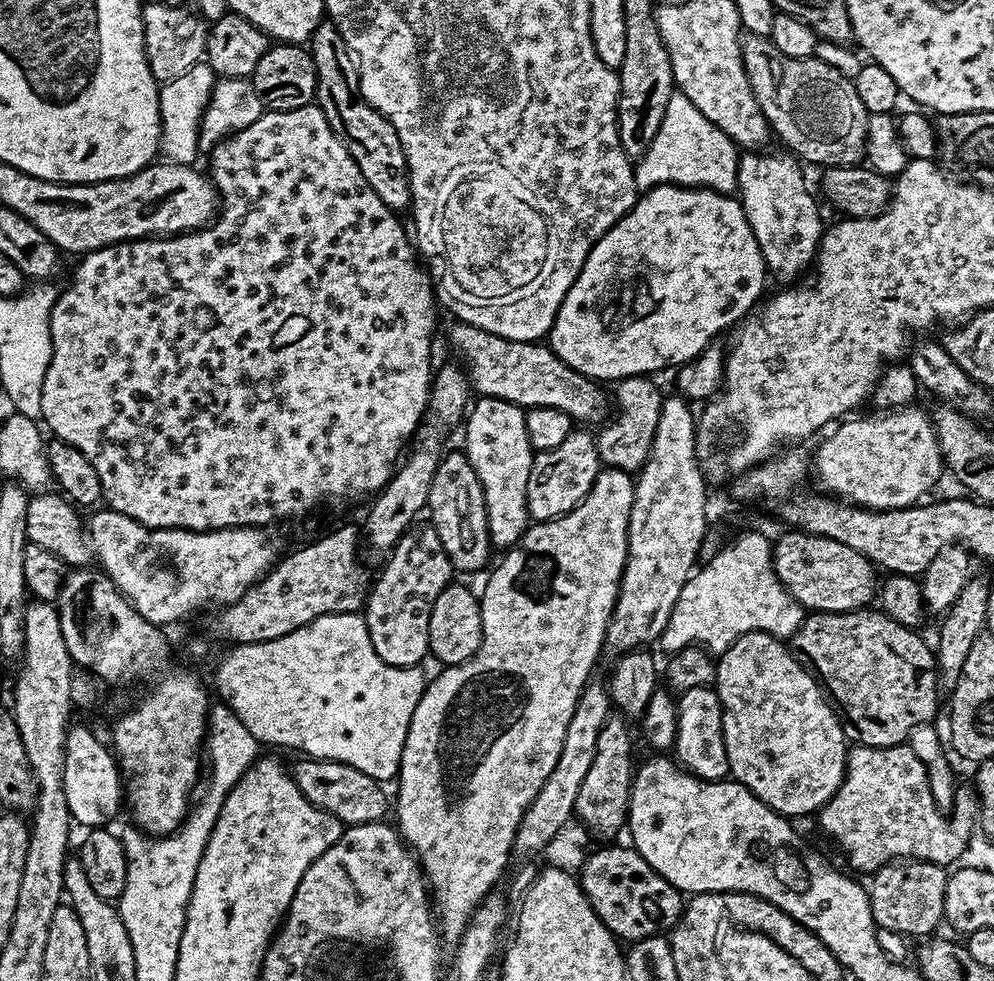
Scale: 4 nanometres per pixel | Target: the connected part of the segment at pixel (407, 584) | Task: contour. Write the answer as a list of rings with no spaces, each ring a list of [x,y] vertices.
[[[431,526],[409,528],[385,560],[388,561],[380,577],[377,580],[375,577],[367,593],[362,615],[379,658],[390,666],[414,667],[421,663],[423,656],[429,655],[430,610],[434,610],[438,594],[453,583],[454,569],[442,546],[442,538],[438,538]]]

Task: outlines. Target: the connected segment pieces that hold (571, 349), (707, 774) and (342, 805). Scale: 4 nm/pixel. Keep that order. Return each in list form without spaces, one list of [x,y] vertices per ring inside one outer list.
[[[658,184],[655,188],[647,189],[633,204],[632,209],[592,247],[578,278],[570,286],[554,318],[546,343],[559,360],[566,362],[566,366],[578,370],[583,376],[597,382],[605,382],[604,380],[615,382],[624,380],[628,376],[656,374],[652,372],[688,363],[701,350],[709,347],[715,341],[712,339],[723,328],[731,329],[733,325],[743,320],[761,299],[760,291],[764,288],[764,276],[766,277],[766,269],[762,250],[758,250],[758,242],[754,238],[754,232],[750,230],[750,222],[746,222],[744,208],[735,195],[715,192],[713,188],[681,188],[678,184]]]
[[[715,687],[694,688],[679,693],[674,756],[693,776],[702,780],[723,780],[729,775],[722,734],[722,706]]]
[[[300,758],[292,773],[296,785],[302,790],[303,796],[307,798],[316,808],[324,812],[332,813],[346,826],[352,827],[360,824],[379,823],[387,816],[386,810],[390,808],[390,800],[387,800],[383,790],[385,788],[379,781],[355,770],[345,763],[334,763],[332,760],[314,760],[311,758]]]

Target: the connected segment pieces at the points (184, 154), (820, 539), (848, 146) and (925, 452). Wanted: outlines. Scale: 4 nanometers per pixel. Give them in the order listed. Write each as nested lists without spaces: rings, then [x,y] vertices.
[[[206,62],[190,66],[186,74],[160,84],[160,152],[173,164],[197,163],[200,123],[218,77]]]
[[[794,530],[773,553],[773,568],[788,593],[810,612],[842,613],[865,609],[875,599],[878,576],[875,565],[856,550],[822,535]]]
[[[745,35],[740,41],[740,53],[742,54],[742,62],[744,63],[744,73],[752,87],[754,98],[758,102],[758,106],[764,115],[764,121],[767,122],[769,129],[785,144],[787,151],[793,157],[799,158],[805,165],[820,164],[821,169],[825,168],[842,168],[845,166],[856,166],[861,163],[864,156],[864,139],[868,133],[868,117],[870,113],[866,110],[866,106],[862,106],[862,98],[858,98],[858,90],[856,89],[853,77],[843,76],[838,70],[834,70],[834,66],[830,66],[826,62],[816,59],[815,55],[803,56],[802,58],[790,58],[783,56],[772,44],[768,36]]]
[[[916,407],[884,410],[876,414],[880,416],[864,416],[861,420],[848,418],[837,432],[829,431],[816,452],[816,460],[814,456],[814,476],[820,479],[821,489],[877,512],[911,508],[923,501],[935,486],[940,468],[942,472],[942,457],[929,413]]]

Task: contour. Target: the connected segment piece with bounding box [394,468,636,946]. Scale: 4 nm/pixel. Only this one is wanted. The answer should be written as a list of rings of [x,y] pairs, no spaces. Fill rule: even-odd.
[[[604,468],[595,478],[594,484],[590,486],[590,490],[585,494],[584,499],[580,501],[576,507],[572,508],[566,515],[558,516],[554,520],[541,520],[533,523],[528,527],[524,535],[520,537],[518,543],[513,544],[511,548],[503,553],[504,556],[500,560],[500,565],[496,569],[493,567],[487,573],[488,581],[484,584],[484,592],[479,593],[480,597],[480,617],[482,618],[482,642],[478,646],[478,650],[466,662],[461,664],[450,664],[441,667],[440,673],[436,677],[432,676],[427,681],[427,688],[422,694],[422,698],[418,702],[418,706],[414,710],[414,718],[410,718],[410,730],[406,734],[406,746],[402,750],[402,758],[400,759],[400,770],[398,773],[398,781],[400,780],[400,797],[394,800],[394,812],[396,808],[396,820],[398,831],[404,837],[405,844],[414,850],[414,855],[420,862],[421,868],[424,869],[426,883],[430,889],[430,900],[434,905],[434,916],[438,921],[438,932],[442,937],[443,943],[449,946],[455,946],[460,943],[460,936],[464,933],[465,926],[468,925],[468,919],[472,916],[472,911],[483,902],[484,897],[489,892],[497,887],[496,883],[500,880],[500,875],[504,872],[504,867],[508,864],[508,855],[511,857],[514,852],[514,845],[516,843],[516,831],[522,822],[522,818],[526,814],[526,810],[530,806],[530,802],[534,802],[534,798],[538,794],[538,790],[542,790],[542,786],[546,782],[546,778],[550,778],[550,770],[554,770],[554,766],[558,762],[558,754],[562,754],[562,742],[566,738],[566,726],[570,726],[570,718],[574,718],[576,713],[576,704],[580,700],[580,693],[584,691],[586,685],[589,683],[590,677],[588,675],[592,672],[592,667],[596,664],[596,659],[600,656],[600,651],[605,651],[606,645],[604,642],[604,635],[608,629],[608,623],[612,617],[612,611],[616,605],[618,598],[618,590],[620,589],[620,579],[624,573],[624,563],[626,562],[626,554],[628,553],[628,519],[630,518],[630,510],[632,503],[636,497],[636,486],[633,477],[627,472],[618,470],[617,468]]]

